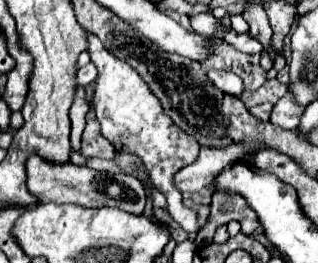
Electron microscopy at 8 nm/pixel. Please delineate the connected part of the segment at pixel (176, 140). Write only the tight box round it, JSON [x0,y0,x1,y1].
[88,34,200,234]

